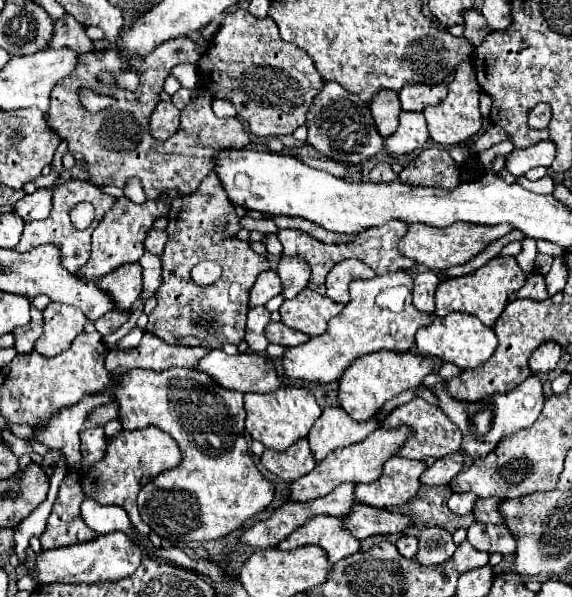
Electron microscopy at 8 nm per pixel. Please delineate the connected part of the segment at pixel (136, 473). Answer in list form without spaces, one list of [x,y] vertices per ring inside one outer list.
[[[146,427],[146,429],[136,429],[136,431],[122,431],[118,437],[108,439],[106,455],[82,479],[82,491],[84,491],[84,495],[96,499],[100,505],[118,505],[118,507],[122,507],[128,513],[132,525],[138,529],[138,535],[148,537],[150,527],[140,519],[140,513],[138,513],[138,507],[136,507],[138,491],[146,483],[150,483],[150,479],[160,475],[162,471],[178,467],[180,461],[182,461],[180,447],[174,443],[174,439],[168,433],[164,433],[156,427]]]

